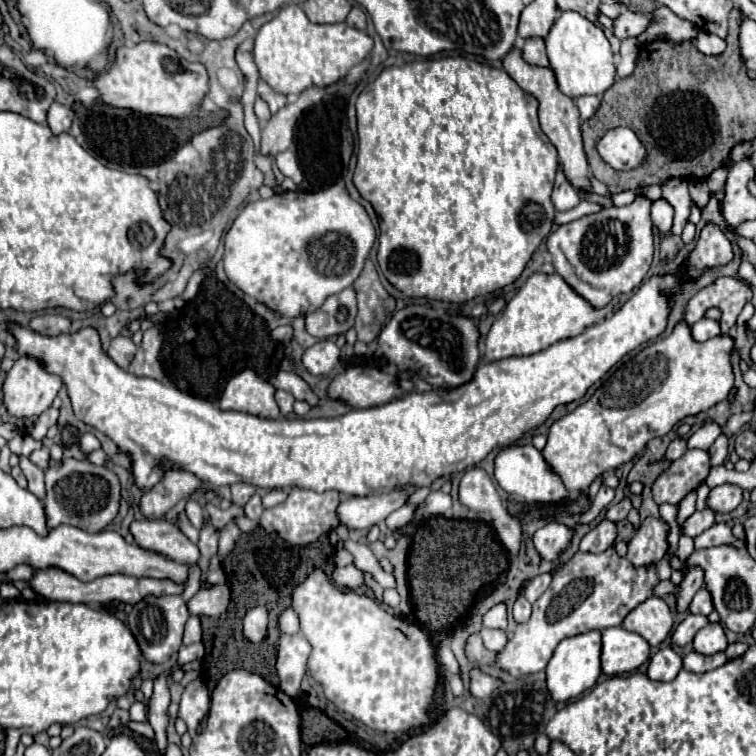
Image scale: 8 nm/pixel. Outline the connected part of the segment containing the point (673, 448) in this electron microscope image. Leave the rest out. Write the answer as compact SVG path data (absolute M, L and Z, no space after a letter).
M683 438L673 440L673 442L669 444L667 452L665 452L665 460L669 460L669 462L677 460L677 458L681 458L681 456L683 456L683 452L685 452L685 450L687 450L687 446L685 446L685 440L683 440Z

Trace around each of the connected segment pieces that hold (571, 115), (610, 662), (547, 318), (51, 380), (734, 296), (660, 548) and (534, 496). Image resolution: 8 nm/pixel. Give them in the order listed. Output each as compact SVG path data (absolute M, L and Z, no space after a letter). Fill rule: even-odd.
M515 48L511 50L505 58L503 58L503 68L505 72L531 96L537 98L539 102L539 120L541 120L541 128L547 134L547 138L551 140L551 144L557 148L559 152L559 160L563 164L565 176L569 178L569 182L575 188L585 188L589 190L589 166L587 166L587 158L583 152L583 140L581 140L581 128L579 128L579 110L573 104L573 100L565 94L561 94L561 90L557 88L555 82L555 74L551 68L537 68L537 66L529 66L523 62L521 58L521 50Z
M623 626L603 630L601 668L607 676L633 672L647 660L649 660L649 644L645 638L625 630Z
M535 272L527 278L527 282L505 306L505 310L493 320L493 326L485 338L485 358L493 362L511 356L537 354L539 350L545 350L557 340L581 334L587 326L605 320L613 314L613 306L615 302L611 300L607 306L595 308L581 294L571 290L571 286L557 272Z
M21 356L3 384L5 406L11 416L39 416L53 404L61 386L63 380L47 372L37 358Z
M719 278L689 300L685 310L685 320L689 324L695 324L705 316L707 310L717 308L721 310L721 320L719 320L721 332L727 334L749 300L751 300L749 284L737 278Z
M647 518L641 522L639 530L629 542L627 558L635 566L645 566L651 562L659 562L667 550L667 524L657 518Z
M531 444L501 450L495 458L495 480L512 498L523 498L525 502L559 502L569 496L559 474L551 470L543 454Z

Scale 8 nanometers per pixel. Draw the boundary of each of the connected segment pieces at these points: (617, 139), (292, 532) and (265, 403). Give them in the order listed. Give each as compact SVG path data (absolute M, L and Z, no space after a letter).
M631 128L609 130L597 144L597 150L615 170L639 168L647 158L647 148Z
M293 488L287 496L285 502L281 502L275 508L267 508L261 518L261 526L267 532L277 532L283 540L287 540L293 546L307 546L315 542L321 534L333 530L339 526L339 492L313 492L313 490L303 490L303 488Z
M243 370L227 382L221 396L221 410L239 410L265 418L279 418L279 406L275 402L275 388L259 378L255 370Z

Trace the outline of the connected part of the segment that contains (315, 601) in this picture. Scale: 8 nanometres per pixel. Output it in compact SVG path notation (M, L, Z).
M315 570L303 584L293 590L293 608L299 612L301 632L311 642L313 652L309 656L309 672L323 686L329 702L341 712L351 714L359 722L379 732L407 732L409 728L425 724L427 710L437 686L437 660L431 644L431 636L411 624L411 638L405 636L399 626L401 618L385 612L375 600L359 596L355 592L337 590L323 570Z

